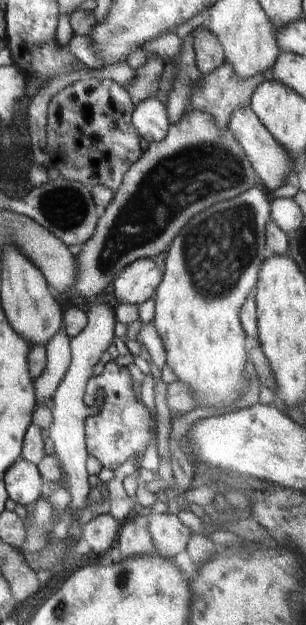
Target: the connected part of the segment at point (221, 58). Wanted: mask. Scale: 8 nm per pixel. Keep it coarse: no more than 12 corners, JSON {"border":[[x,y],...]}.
{"border":[[196,28],[194,50],[201,75],[214,72],[226,61],[220,40]]}

